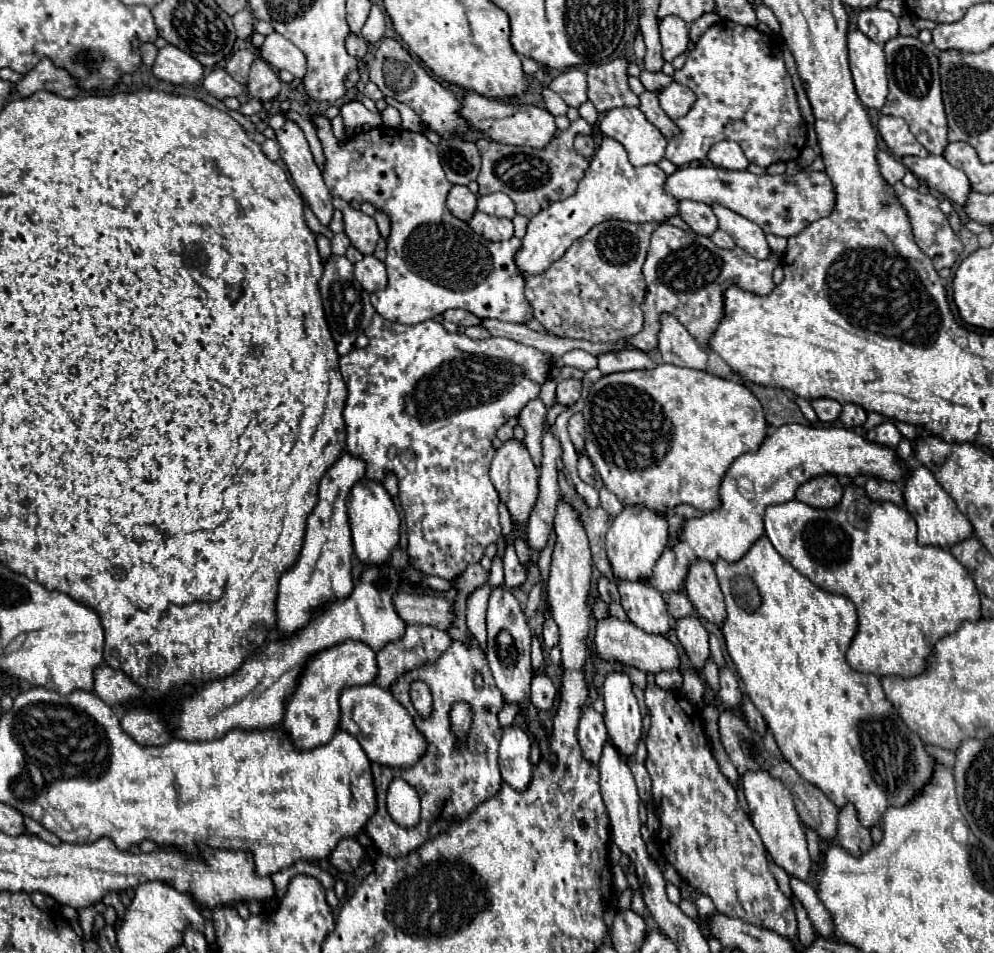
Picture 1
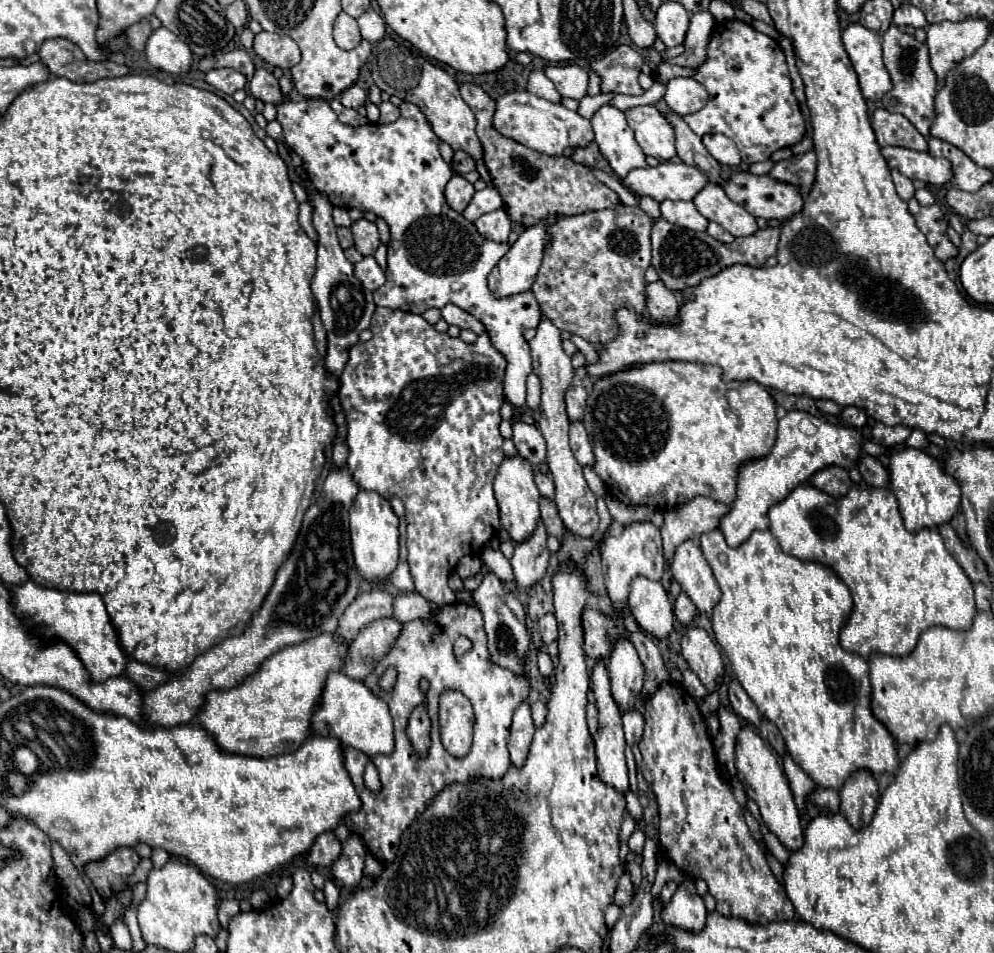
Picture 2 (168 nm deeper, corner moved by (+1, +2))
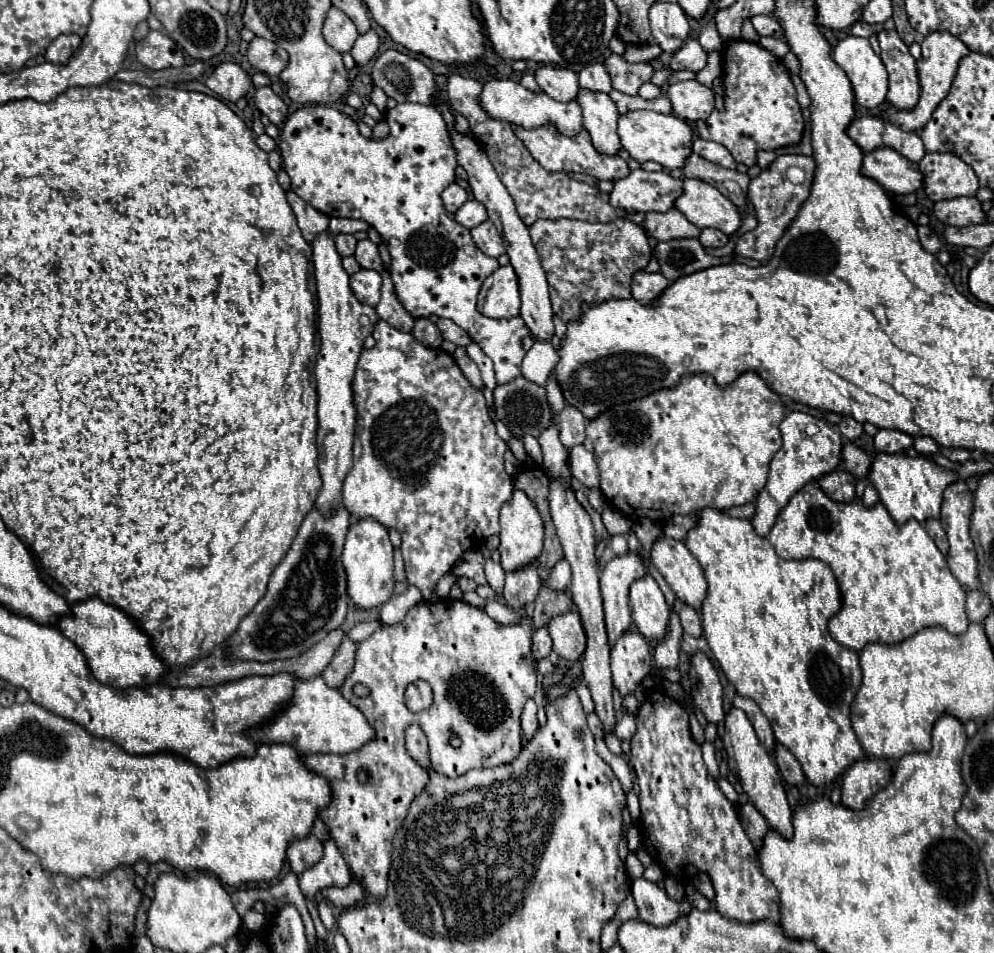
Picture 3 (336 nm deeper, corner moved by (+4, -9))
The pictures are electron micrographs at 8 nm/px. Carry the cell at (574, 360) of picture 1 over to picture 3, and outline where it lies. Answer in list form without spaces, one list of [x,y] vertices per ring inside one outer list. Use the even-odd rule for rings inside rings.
[[[535,341],[533,347],[529,349],[529,353],[525,355],[523,365],[521,365],[523,377],[527,381],[533,381],[535,385],[545,385],[559,359],[561,357],[553,349],[551,343],[547,343],[547,341]]]

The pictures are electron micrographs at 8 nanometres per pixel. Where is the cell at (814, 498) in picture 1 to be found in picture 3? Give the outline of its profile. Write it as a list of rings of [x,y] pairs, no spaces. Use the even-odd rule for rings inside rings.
[[[837,469],[817,481],[833,501],[851,501],[855,497],[855,477],[845,469]]]

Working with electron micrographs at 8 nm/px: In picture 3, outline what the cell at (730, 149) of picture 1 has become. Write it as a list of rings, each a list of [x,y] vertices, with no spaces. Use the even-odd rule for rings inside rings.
[[[695,139],[693,141],[693,151],[697,155],[701,155],[703,159],[707,159],[707,161],[711,161],[715,165],[721,165],[725,169],[735,169],[737,167],[735,159],[731,157],[731,153],[721,143],[705,141],[705,139]]]

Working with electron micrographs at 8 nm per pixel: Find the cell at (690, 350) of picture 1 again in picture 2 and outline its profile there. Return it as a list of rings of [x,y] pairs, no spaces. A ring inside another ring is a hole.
[[[656,280],[646,286],[646,308],[652,318],[672,318],[676,314],[676,306],[680,306],[680,296],[678,292],[672,292],[664,286],[662,280]]]

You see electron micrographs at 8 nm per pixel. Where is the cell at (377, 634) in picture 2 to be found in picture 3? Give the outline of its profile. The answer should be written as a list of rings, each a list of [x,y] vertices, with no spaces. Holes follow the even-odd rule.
[[[345,637],[341,647],[337,649],[333,661],[327,665],[327,669],[321,675],[329,687],[339,689],[345,683],[345,677],[349,677],[349,673],[353,671],[355,651],[357,651],[357,643],[351,641],[349,637]]]

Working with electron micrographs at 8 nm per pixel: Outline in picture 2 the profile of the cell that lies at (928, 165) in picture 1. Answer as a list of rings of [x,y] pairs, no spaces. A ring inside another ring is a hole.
[[[888,146],[882,148],[890,168],[898,168],[910,180],[922,180],[928,184],[946,184],[952,178],[952,168],[946,158],[934,158],[928,152],[916,152],[910,148]]]

